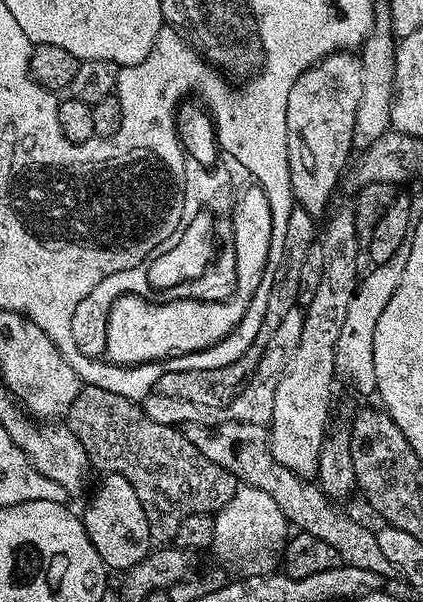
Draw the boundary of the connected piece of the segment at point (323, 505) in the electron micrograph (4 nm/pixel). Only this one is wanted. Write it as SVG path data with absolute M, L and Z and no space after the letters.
M224 420L221 424L187 424L183 428L187 442L203 454L203 458L211 458L215 466L223 466L242 485L263 490L275 501L275 506L283 510L286 521L294 524L294 529L311 534L327 546L335 549L335 554L343 564L359 566L359 570L371 570L371 574L379 574L383 578L397 576L395 566L383 558L379 550L379 538L376 531L357 520L352 520L343 507L338 506L321 492L312 479L287 470L275 460L269 449L269 429L263 424Z

